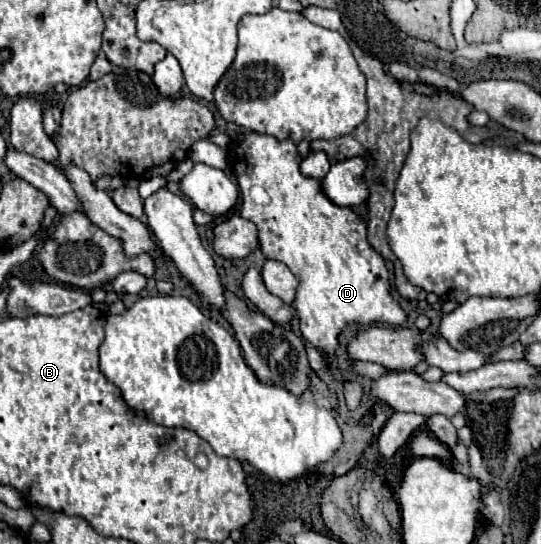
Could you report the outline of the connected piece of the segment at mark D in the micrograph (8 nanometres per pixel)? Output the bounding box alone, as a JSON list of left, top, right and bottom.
[228,133,406,365]

